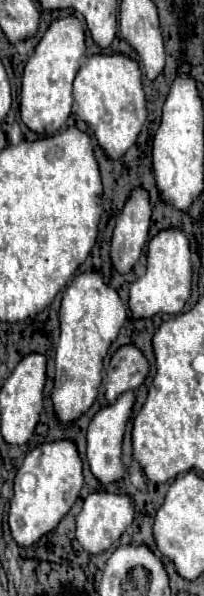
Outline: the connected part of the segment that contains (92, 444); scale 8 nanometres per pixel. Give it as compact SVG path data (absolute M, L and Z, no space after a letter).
M125 391L117 397L115 403L111 405L105 405L101 407L91 423L89 423L89 429L87 429L87 461L89 461L89 467L91 467L91 473L103 483L113 483L113 481L119 481L123 479L123 463L121 463L121 441L123 441L123 433L125 433L125 427L127 427L127 421L133 413L133 403L135 403L135 393L133 391Z

